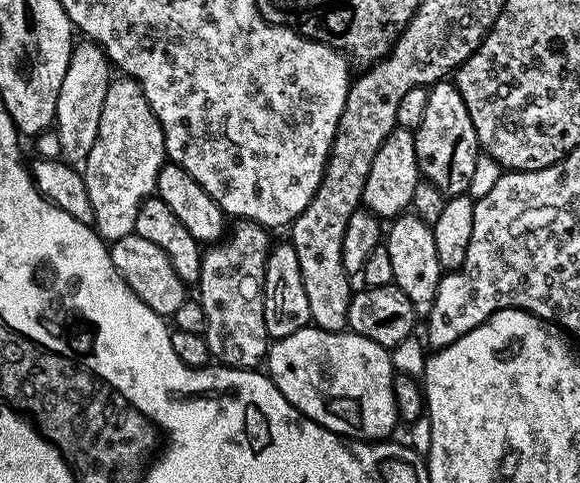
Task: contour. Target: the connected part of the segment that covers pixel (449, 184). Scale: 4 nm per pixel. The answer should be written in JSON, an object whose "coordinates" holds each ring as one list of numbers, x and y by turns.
{"coordinates":[[443,79,435,82,428,89,425,113,422,122,414,130,415,147,419,171,422,177,431,183,441,192,444,197,462,197,471,188,474,169,477,160,481,156,479,141,476,138,476,129,473,128,473,120,470,119,469,110,465,106,465,100,461,99,458,86,454,81]]}

